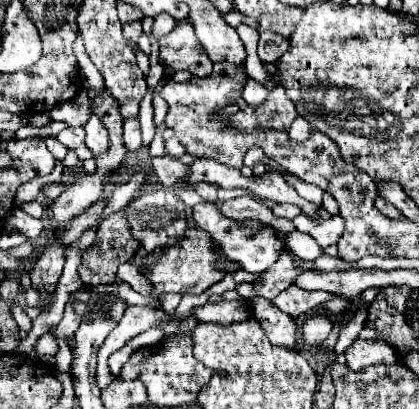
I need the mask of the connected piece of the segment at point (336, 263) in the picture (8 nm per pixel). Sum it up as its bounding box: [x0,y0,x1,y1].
[313,254,351,272]

